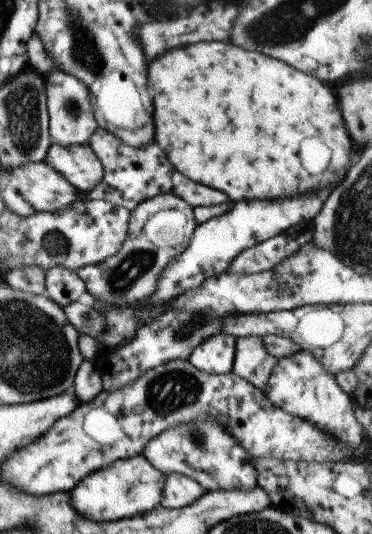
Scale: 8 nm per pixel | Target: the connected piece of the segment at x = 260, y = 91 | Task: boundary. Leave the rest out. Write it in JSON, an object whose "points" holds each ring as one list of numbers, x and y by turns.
{"points":[[212,41,212,43,196,43,196,45,186,45,178,49,170,49,162,53,160,57,152,59,148,63,148,87,153,95,153,105,155,107,154,125,156,129,156,141,163,153,172,161,172,165,184,177,191,179,206,187,221,191,228,196,233,203,238,201,272,201,272,199,284,199,284,197,298,197,298,195,308,195,322,183,332,183,336,173,344,173,348,167,352,167,354,161,354,151,352,151,352,141,344,125,344,117,340,111,338,97,328,84,312,74,298,71,284,61,278,61,269,55,262,53,252,53,246,49,240,49,232,43,224,41]]}

